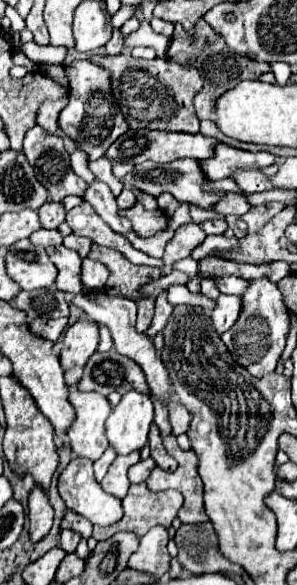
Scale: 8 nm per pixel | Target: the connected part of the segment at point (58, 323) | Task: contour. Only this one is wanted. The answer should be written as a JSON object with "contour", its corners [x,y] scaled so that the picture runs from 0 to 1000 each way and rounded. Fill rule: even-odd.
{"contour":[[[131,544],[131,547],[104,547],[98,561],[125,571],[145,574],[158,581],[192,581],[205,574],[205,568],[226,557],[226,544],[199,544],[199,547],[172,547],[172,544]]]}

